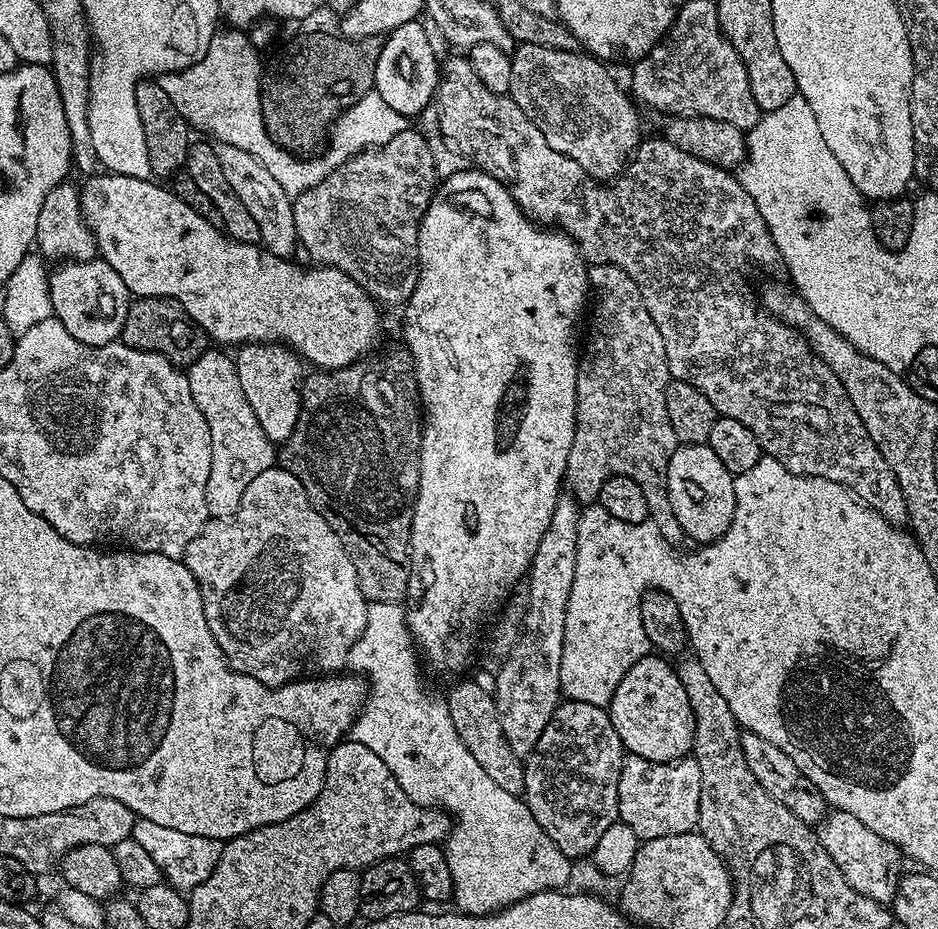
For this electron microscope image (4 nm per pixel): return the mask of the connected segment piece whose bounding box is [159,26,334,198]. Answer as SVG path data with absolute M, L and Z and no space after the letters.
M231 26L218 30L214 38L210 38L210 50L192 68L184 68L181 72L167 72L159 77L162 90L174 106L178 106L178 114L187 120L193 129L209 132L213 141L230 146L238 146L238 150L246 150L246 154L254 154L274 174L278 186L286 190L290 197L301 196L306 190L318 186L322 178L326 178L334 167L334 160L328 156L313 155L311 158L297 158L270 138L266 130L266 122L262 118L262 98L260 97L260 81L262 79L261 53L252 46L251 35L247 31Z

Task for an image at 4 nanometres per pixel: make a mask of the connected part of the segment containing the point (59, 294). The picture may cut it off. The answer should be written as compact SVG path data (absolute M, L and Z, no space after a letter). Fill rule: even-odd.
M99 258L64 262L51 269L48 285L53 317L62 322L78 342L86 342L86 346L106 346L120 340L130 293L114 266Z

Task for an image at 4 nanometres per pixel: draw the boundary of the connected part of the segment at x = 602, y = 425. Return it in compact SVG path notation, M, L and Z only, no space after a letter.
M594 264L588 269L588 282L594 303L590 308L592 325L589 328L587 325L578 366L576 429L570 461L570 484L572 480L573 486L580 491L581 501L592 502L600 494L600 468L609 468L607 471L617 476L634 478L634 482L642 486L642 494L646 494L649 517L658 526L662 538L674 546L680 546L680 543L685 543L686 537L682 526L678 526L678 518L674 516L668 493L668 467L670 458L676 453L678 441L674 426L670 426L670 414L666 414L666 386L670 377L662 334L654 318L650 318L650 310L646 310L634 278L630 278L626 270L613 264Z

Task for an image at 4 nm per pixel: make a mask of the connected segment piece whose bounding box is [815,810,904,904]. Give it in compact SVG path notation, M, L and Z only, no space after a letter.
M829 811L815 829L816 837L822 842L826 854L834 858L838 870L842 870L842 878L858 890L858 894L866 894L883 904L891 903L899 888L899 878L904 863L900 849L886 842L875 834L864 823L858 822L852 812Z

